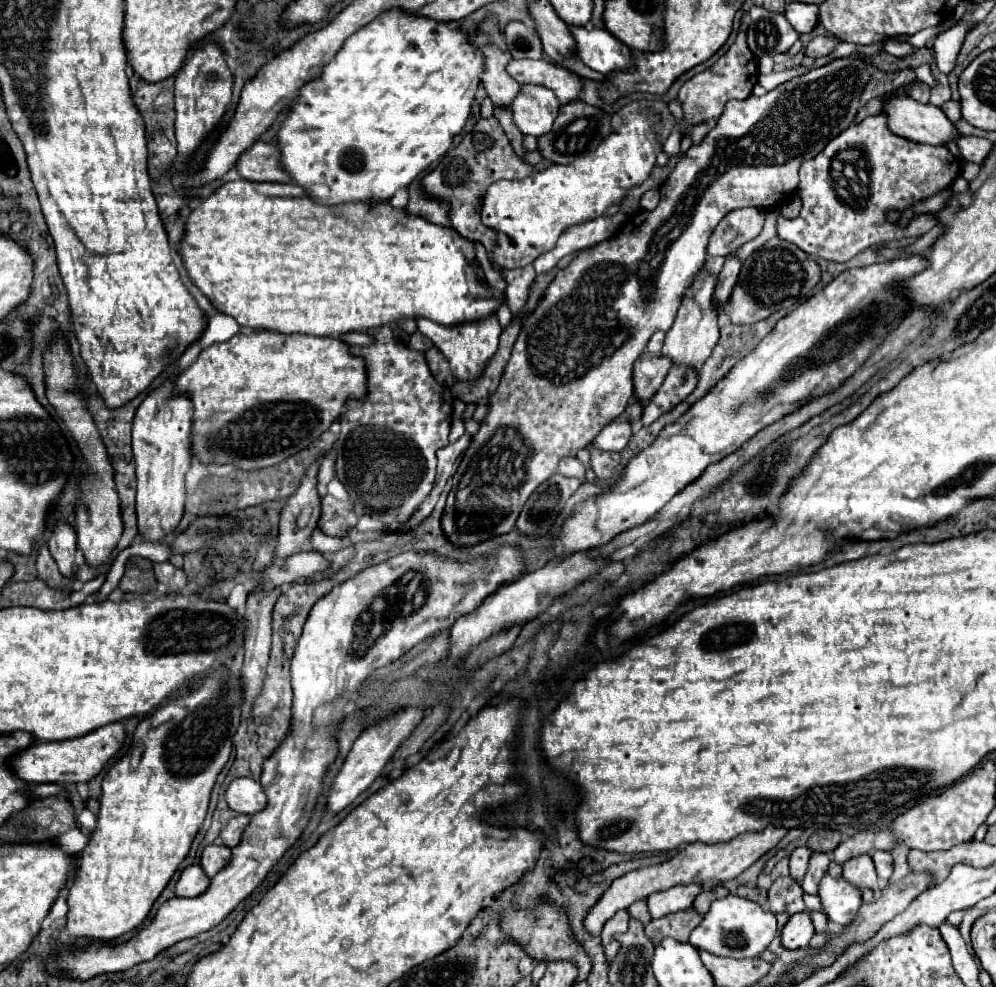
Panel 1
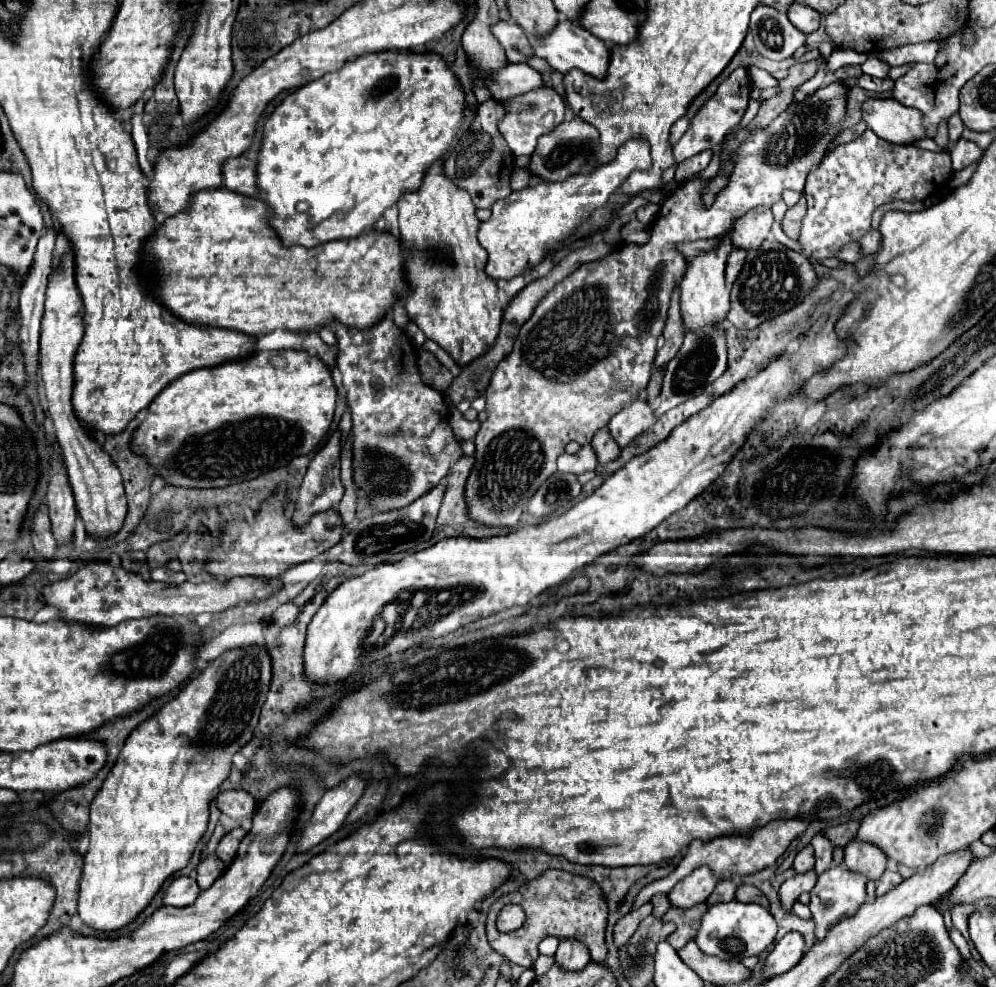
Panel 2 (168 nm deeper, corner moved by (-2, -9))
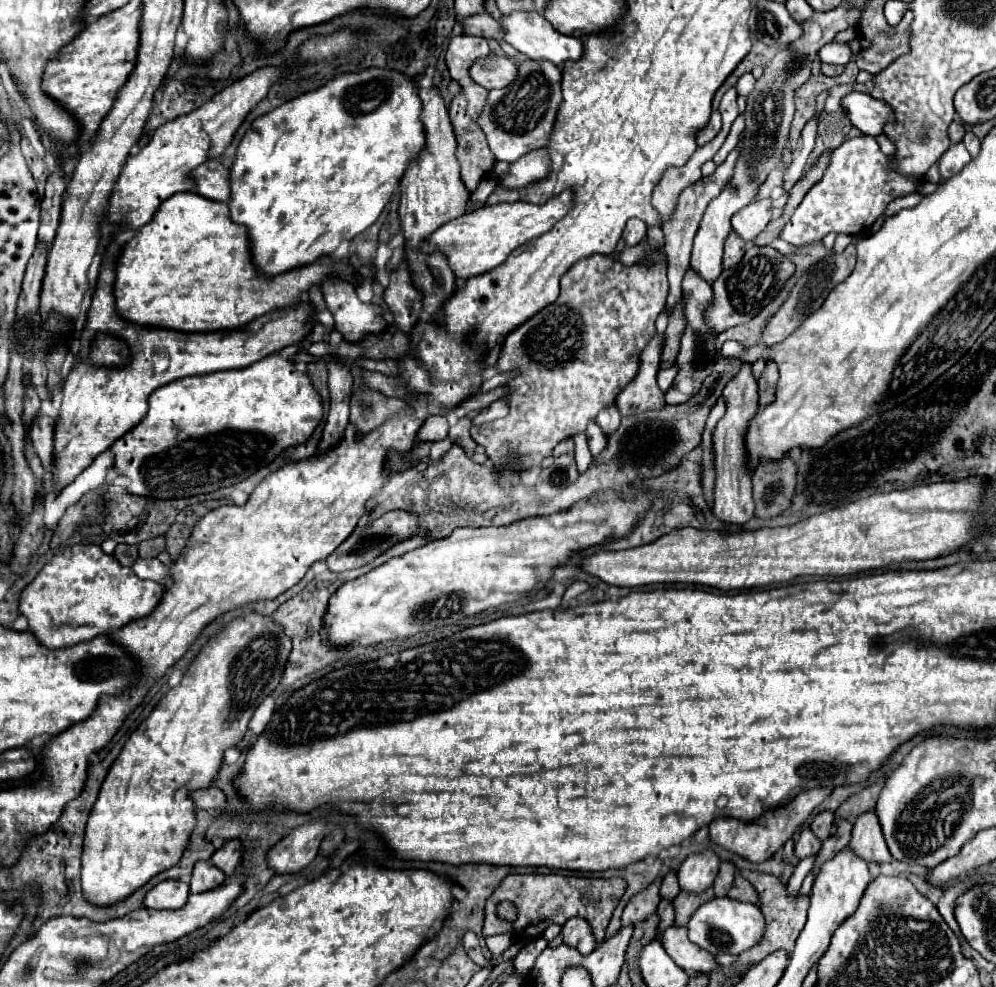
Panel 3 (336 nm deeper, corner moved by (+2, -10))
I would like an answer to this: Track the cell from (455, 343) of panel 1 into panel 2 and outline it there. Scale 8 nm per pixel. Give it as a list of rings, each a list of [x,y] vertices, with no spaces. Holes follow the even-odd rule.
[[[437,161],[423,179],[423,185],[415,193],[407,193],[399,199],[399,229],[401,229],[401,241],[405,245],[405,269],[411,283],[411,293],[405,301],[405,309],[409,313],[409,319],[425,333],[427,339],[435,341],[439,347],[443,347],[457,365],[467,365],[473,359],[481,357],[485,351],[495,345],[501,319],[503,319],[503,307],[497,295],[497,283],[485,273],[487,265],[487,251],[477,241],[477,229],[481,225],[481,219],[477,217],[477,207],[471,201],[471,197],[457,189],[445,175],[443,175],[443,161]],[[439,251],[449,251],[449,257],[441,255]]]

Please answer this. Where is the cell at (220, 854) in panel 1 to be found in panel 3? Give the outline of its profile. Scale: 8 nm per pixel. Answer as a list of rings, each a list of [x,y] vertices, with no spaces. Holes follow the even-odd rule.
[[[201,860],[201,862],[195,864],[189,888],[191,888],[191,892],[199,894],[199,892],[207,892],[207,890],[221,886],[225,880],[227,880],[227,876],[221,870],[217,870],[217,866]]]

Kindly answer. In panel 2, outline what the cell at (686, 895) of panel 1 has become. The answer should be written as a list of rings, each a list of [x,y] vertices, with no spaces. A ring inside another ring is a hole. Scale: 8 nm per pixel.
[[[699,867],[673,887],[673,891],[669,893],[669,903],[671,907],[691,909],[703,903],[711,895],[715,885],[717,885],[717,877],[713,877],[709,867]]]

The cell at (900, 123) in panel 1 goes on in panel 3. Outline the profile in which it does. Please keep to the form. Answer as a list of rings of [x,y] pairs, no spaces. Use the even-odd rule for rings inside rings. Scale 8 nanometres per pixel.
[[[849,92],[841,106],[855,128],[863,134],[877,136],[883,130],[883,124],[891,120],[891,108],[883,100],[871,98],[867,92]]]

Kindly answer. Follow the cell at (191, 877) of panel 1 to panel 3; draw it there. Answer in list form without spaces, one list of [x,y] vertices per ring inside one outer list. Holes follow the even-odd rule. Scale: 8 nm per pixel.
[[[165,880],[153,886],[145,898],[143,906],[153,910],[177,910],[183,908],[189,896],[189,886],[181,880]]]

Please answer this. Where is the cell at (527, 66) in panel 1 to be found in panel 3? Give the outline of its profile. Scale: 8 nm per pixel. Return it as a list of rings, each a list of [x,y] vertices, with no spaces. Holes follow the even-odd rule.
[[[487,54],[487,58],[477,58],[469,68],[471,78],[487,90],[505,88],[517,78],[517,66],[507,56]]]

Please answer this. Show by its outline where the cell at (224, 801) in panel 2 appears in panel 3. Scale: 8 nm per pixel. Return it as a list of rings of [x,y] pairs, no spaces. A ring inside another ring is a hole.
[[[217,786],[195,790],[189,796],[195,802],[195,806],[203,808],[203,810],[217,810],[217,808],[221,808],[225,804],[225,794]]]

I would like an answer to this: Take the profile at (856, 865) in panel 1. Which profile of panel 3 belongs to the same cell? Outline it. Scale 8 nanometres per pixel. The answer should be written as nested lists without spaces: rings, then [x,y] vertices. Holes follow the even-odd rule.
[[[875,808],[867,810],[865,814],[861,814],[855,820],[853,826],[853,838],[851,838],[851,850],[855,850],[855,854],[859,854],[861,858],[865,858],[867,862],[879,862],[879,864],[887,864],[891,862],[891,852],[885,844],[881,826],[879,826],[879,818],[875,814]]]

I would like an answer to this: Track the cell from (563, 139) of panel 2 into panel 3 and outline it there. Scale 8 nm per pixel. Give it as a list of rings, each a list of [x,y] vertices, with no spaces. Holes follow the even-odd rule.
[[[545,148],[533,150],[531,154],[525,154],[517,162],[513,162],[509,166],[509,170],[497,178],[497,182],[505,188],[521,190],[521,188],[545,178],[549,168],[551,168],[551,160],[547,156],[547,150]]]

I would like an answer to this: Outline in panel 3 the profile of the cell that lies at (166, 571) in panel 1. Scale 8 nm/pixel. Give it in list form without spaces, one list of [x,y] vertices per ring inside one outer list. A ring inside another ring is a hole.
[[[137,558],[133,564],[133,570],[139,578],[155,580],[159,584],[165,584],[169,578],[169,568],[161,564],[157,558]]]

